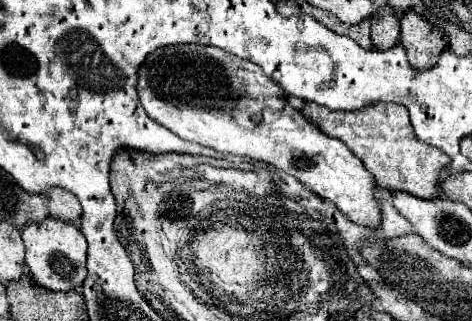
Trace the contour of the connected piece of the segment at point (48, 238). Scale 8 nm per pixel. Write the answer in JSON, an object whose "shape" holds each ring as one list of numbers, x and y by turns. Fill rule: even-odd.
{"shape":[[48,217,44,223,28,223,22,239,26,245,26,265,38,285,52,291,80,291,86,279,86,237,76,223]]}

